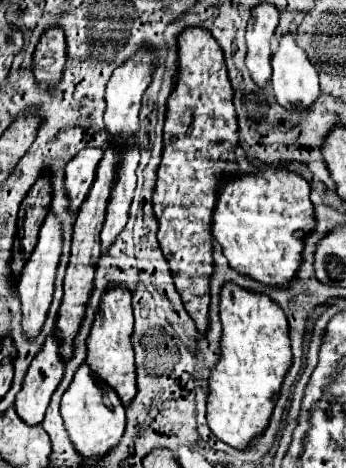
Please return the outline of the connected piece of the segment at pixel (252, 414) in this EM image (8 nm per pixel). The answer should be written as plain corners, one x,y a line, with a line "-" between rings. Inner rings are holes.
235,283
221,289
219,319
223,325
221,353
211,369
207,423
215,437
231,447
243,449
255,435
261,435
269,423
279,387
291,367
289,325
283,309
265,293
247,291

